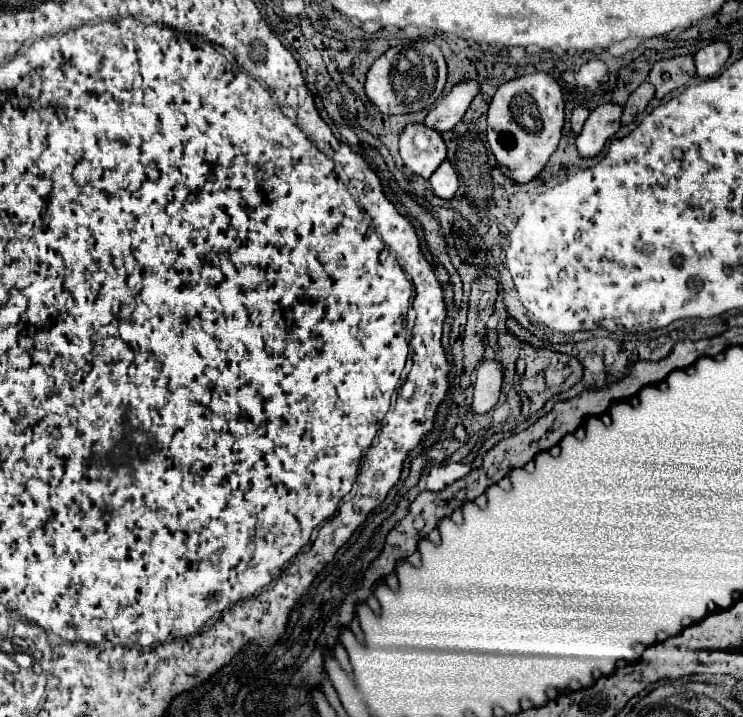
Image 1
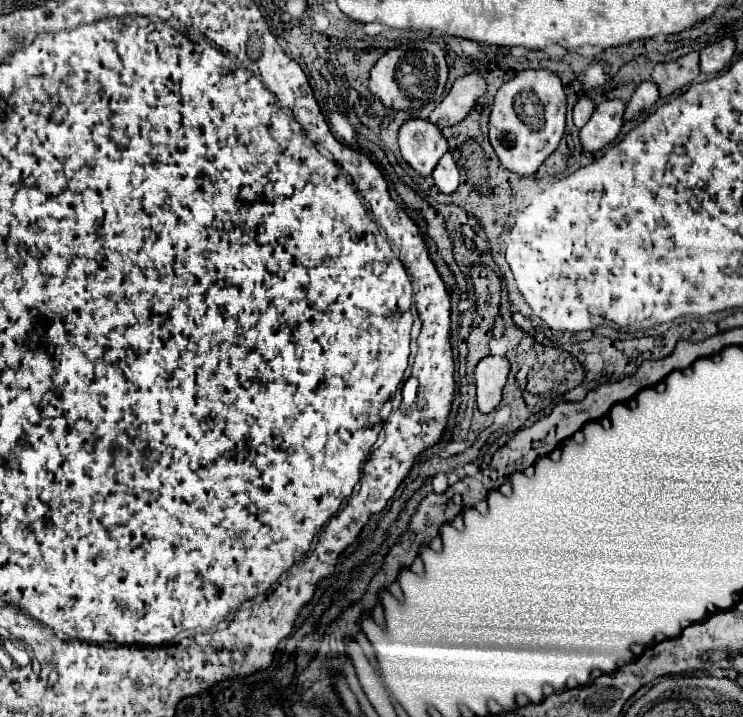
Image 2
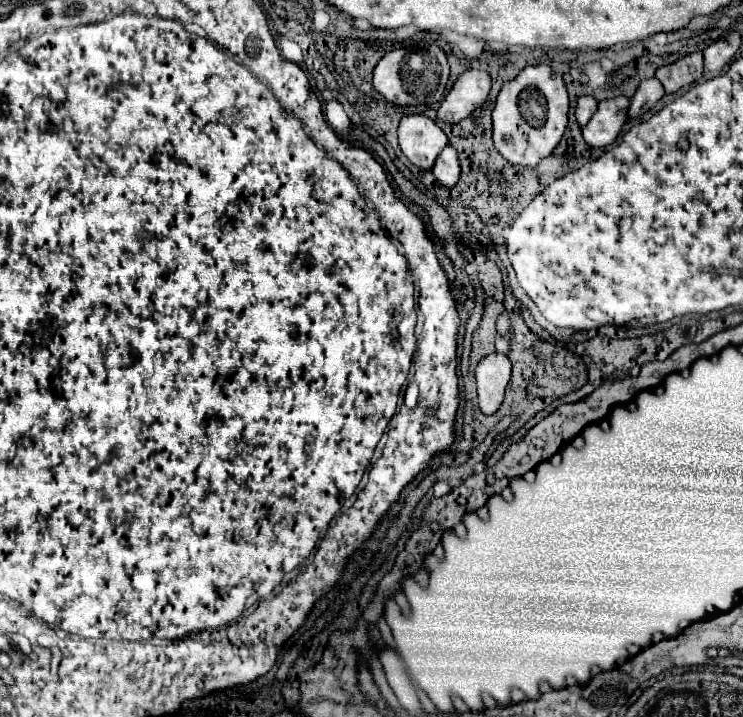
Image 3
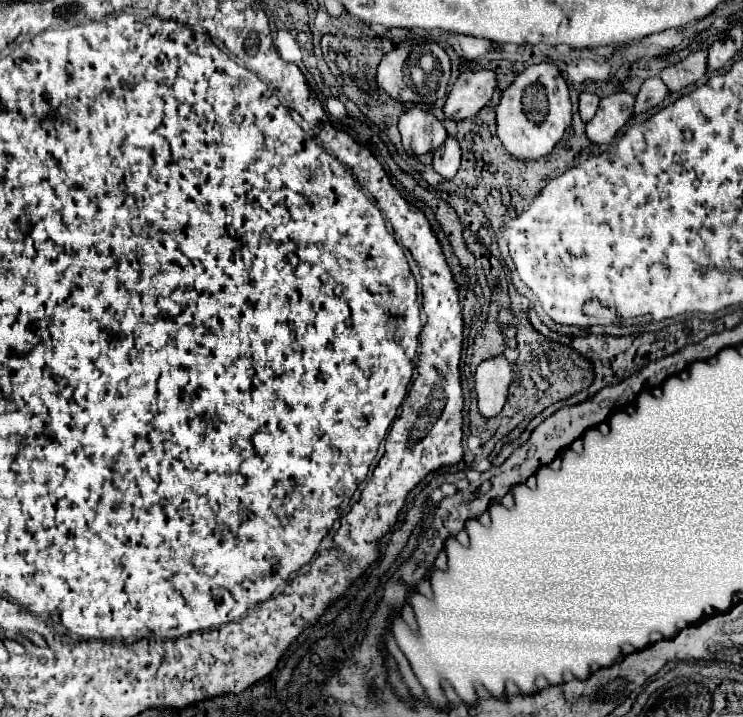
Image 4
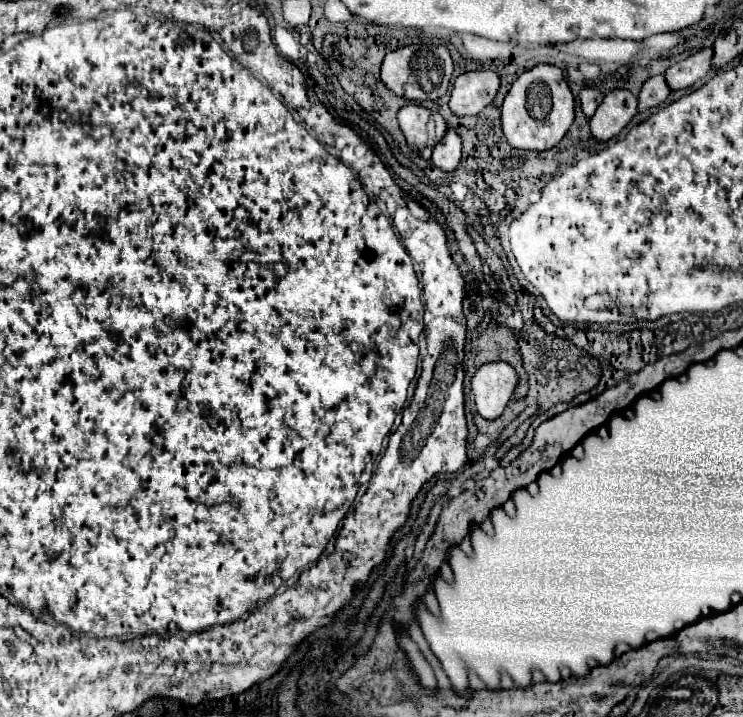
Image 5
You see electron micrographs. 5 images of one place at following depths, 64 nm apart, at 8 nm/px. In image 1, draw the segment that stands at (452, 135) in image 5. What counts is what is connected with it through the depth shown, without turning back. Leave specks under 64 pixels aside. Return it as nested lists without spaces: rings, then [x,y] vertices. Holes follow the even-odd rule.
[[[446,160],[440,170],[436,170],[430,178],[430,186],[432,192],[442,198],[442,200],[452,200],[456,190],[458,190],[458,174],[454,172],[454,168],[450,166],[450,162]]]

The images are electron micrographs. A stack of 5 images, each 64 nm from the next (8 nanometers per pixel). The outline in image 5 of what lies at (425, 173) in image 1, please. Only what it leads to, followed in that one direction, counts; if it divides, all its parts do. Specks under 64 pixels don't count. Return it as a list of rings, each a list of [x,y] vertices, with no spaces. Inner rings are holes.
[[[408,104],[408,106],[400,108],[398,122],[400,122],[400,130],[406,136],[408,146],[418,150],[420,158],[430,160],[432,148],[446,134],[444,118],[438,112],[432,112],[424,106]]]

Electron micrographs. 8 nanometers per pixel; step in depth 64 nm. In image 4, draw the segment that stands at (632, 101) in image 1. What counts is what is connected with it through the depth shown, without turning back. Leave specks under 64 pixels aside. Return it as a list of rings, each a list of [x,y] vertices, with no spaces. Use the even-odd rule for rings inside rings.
[[[654,76],[654,78],[648,78],[642,86],[640,86],[640,92],[636,96],[636,104],[634,104],[634,114],[642,114],[654,106],[658,106],[664,96],[666,96],[668,88],[664,86],[664,82]]]

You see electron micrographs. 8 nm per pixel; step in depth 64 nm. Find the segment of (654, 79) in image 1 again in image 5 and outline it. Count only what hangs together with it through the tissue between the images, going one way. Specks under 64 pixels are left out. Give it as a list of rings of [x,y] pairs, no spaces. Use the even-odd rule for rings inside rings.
[[[704,48],[690,58],[674,64],[672,68],[666,70],[664,78],[672,90],[682,90],[704,78],[710,70],[710,58],[712,58],[712,48]]]

